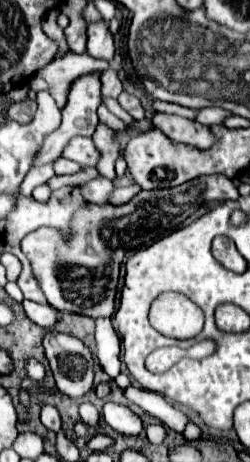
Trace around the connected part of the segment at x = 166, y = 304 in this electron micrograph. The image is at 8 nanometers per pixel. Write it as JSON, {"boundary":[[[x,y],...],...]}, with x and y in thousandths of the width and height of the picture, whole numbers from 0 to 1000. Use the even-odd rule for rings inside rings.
{"boundary":[[[640,636],[604,662],[604,706],[660,727],[748,736],[812,714],[812,675],[732,636]]]}

